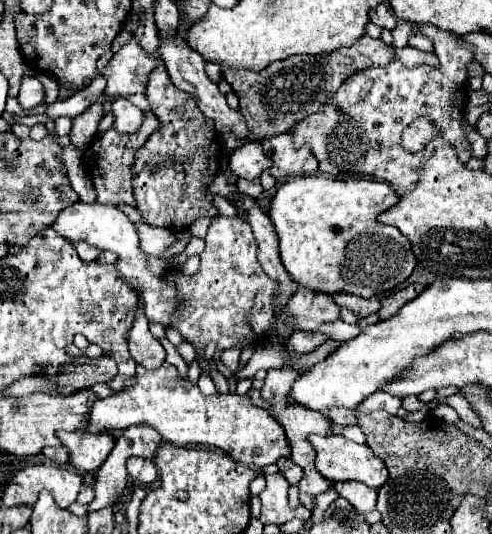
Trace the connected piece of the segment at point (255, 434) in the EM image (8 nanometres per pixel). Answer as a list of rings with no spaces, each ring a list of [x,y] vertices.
[[[164,363],[160,369],[144,369],[144,367],[136,367],[136,385],[132,389],[124,389],[118,391],[112,397],[106,399],[98,399],[92,405],[92,413],[90,413],[90,423],[86,427],[86,431],[98,433],[98,431],[124,431],[130,425],[138,425],[138,423],[146,423],[150,427],[154,427],[164,441],[170,441],[178,447],[182,445],[214,445],[218,449],[222,449],[224,453],[228,453],[234,461],[252,465],[252,467],[264,467],[270,463],[276,463],[282,457],[290,457],[290,445],[286,443],[286,435],[282,431],[282,425],[262,407],[256,407],[248,395],[232,395],[232,393],[220,393],[214,397],[206,397],[204,393],[200,393],[198,385],[192,385],[186,379],[178,375],[178,369],[170,363]]]

